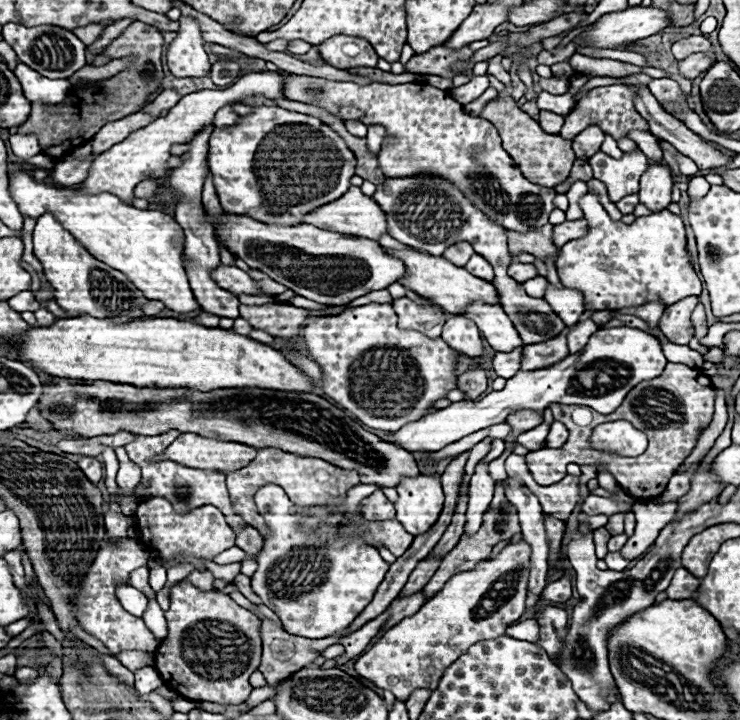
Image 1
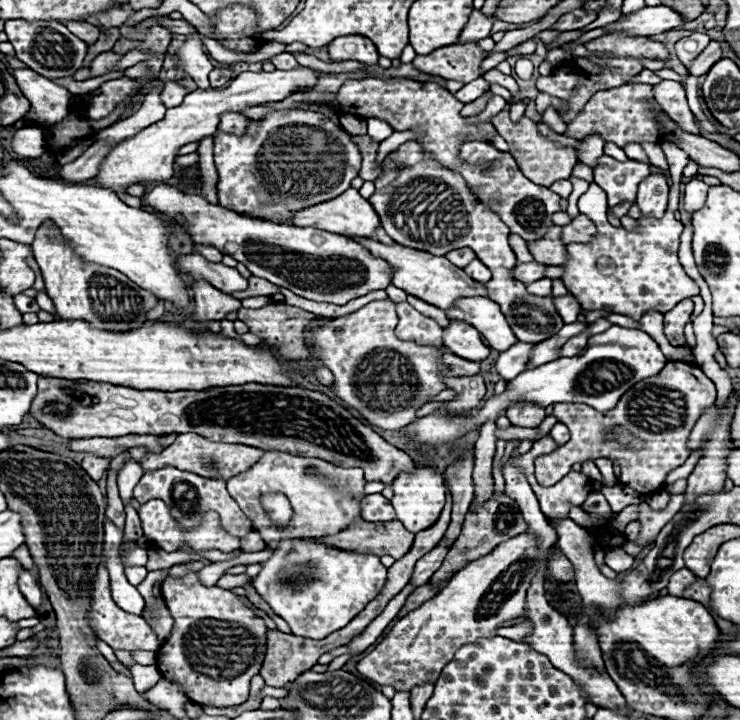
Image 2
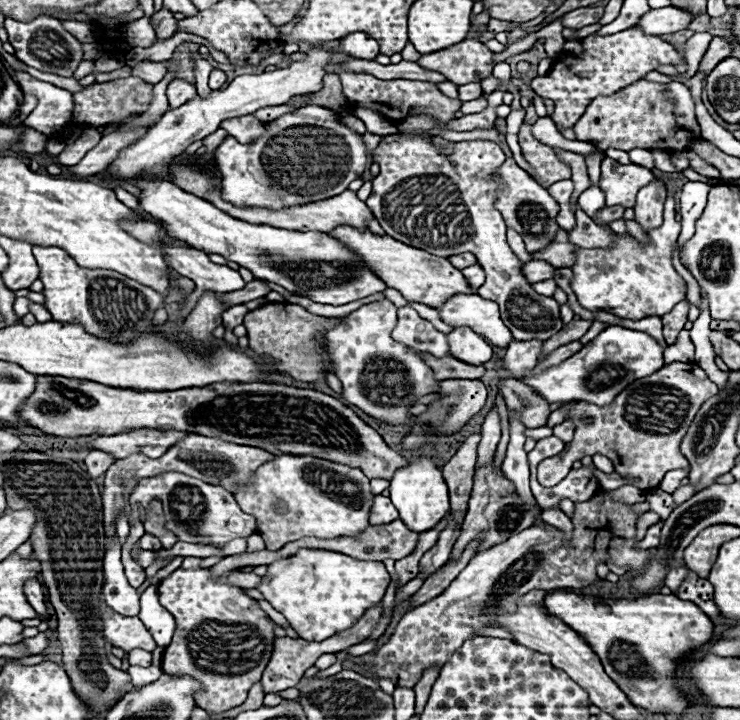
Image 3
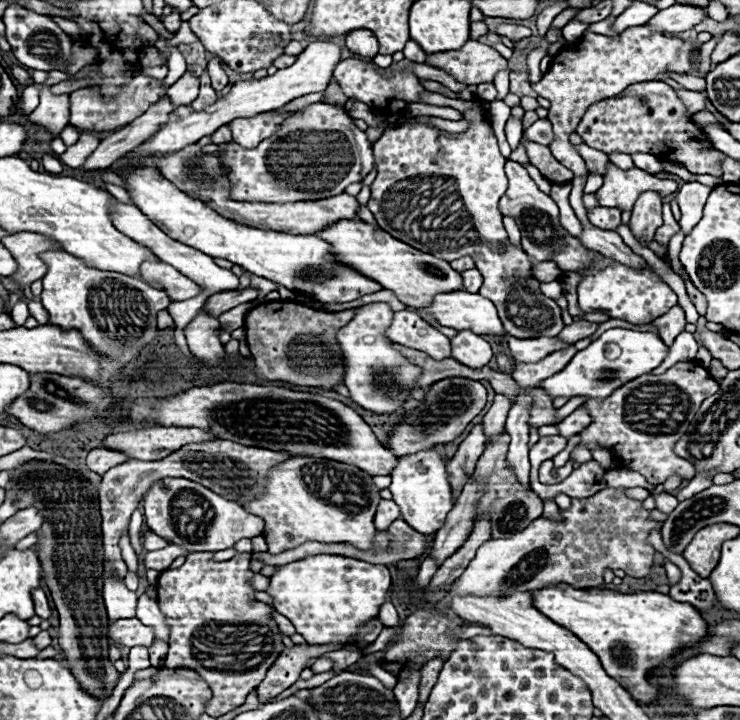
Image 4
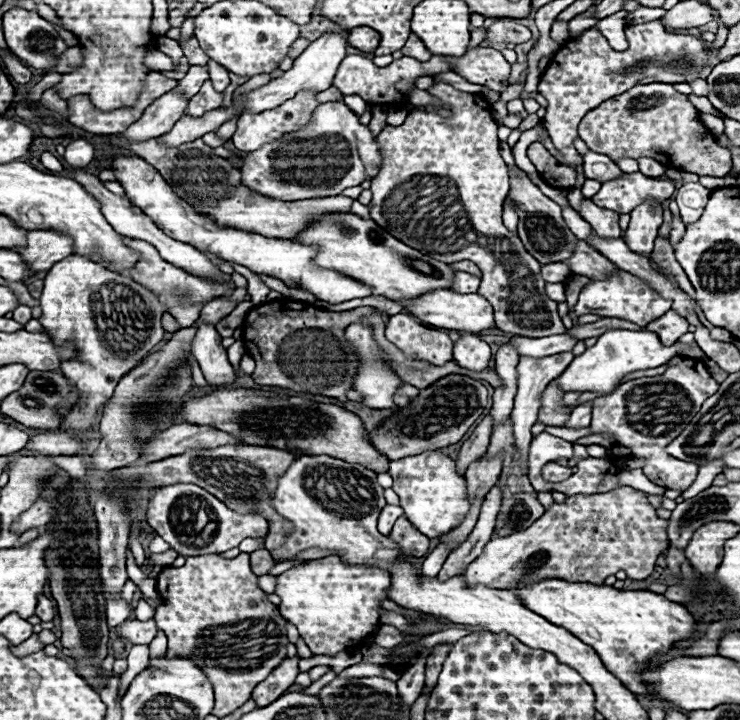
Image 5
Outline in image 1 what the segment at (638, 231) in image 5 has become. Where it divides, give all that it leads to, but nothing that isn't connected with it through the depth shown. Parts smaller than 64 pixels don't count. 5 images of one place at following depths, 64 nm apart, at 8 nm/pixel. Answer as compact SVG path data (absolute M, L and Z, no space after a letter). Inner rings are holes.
M650 164L640 178L640 204L650 212L664 210L672 196L672 174L664 164Z

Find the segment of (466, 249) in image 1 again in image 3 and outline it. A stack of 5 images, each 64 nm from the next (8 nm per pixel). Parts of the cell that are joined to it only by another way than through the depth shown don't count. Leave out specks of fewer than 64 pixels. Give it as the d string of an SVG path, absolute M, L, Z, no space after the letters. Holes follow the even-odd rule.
M466 252L466 254L458 254L458 256L452 256L452 258L450 258L450 262L452 262L452 266L454 266L454 268L458 268L458 270L464 270L466 266L474 264L474 262L476 262L476 258L474 258L474 254Z

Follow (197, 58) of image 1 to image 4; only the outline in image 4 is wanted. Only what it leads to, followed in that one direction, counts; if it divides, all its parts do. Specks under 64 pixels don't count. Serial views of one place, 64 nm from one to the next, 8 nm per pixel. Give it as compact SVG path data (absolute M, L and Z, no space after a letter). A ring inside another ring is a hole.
M202 72L202 76L200 76L200 94L192 102L192 106L194 106L194 110L202 110L202 106L208 106L210 102L216 102L216 100L218 100L218 94L210 88L208 72Z

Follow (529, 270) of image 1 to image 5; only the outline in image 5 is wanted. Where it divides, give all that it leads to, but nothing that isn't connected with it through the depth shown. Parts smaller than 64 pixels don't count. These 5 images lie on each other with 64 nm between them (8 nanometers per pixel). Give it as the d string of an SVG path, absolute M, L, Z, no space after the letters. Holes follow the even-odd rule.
M546 264L542 266L542 276L546 278L546 282L566 282L568 278L572 278L572 270L566 264Z

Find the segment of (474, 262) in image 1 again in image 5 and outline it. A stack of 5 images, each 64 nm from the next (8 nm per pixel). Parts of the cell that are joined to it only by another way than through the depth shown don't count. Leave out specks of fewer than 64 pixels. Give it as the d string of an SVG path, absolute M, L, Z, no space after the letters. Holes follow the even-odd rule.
M454 270L454 282L452 282L450 290L458 290L462 294L474 294L474 292L478 292L478 286L480 286L480 280L478 278L474 278L468 272Z

